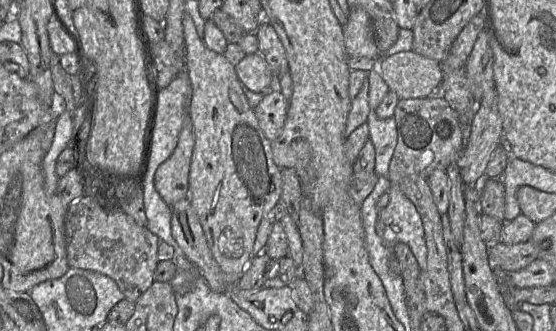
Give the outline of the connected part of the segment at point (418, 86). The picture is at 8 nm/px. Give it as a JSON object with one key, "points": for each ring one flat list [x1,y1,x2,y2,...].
{"points":[[413,50,380,57,377,64,387,86,399,99,434,95,442,81,440,62]]}

